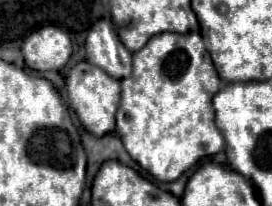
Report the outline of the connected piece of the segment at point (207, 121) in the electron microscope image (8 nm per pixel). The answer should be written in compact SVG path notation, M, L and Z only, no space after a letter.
M160 33L154 35L140 51L134 53L134 67L128 79L122 79L122 101L116 113L116 133L126 151L158 181L176 181L198 161L208 159L224 149L224 137L214 125L212 97L220 91L222 81L212 65L200 33Z

